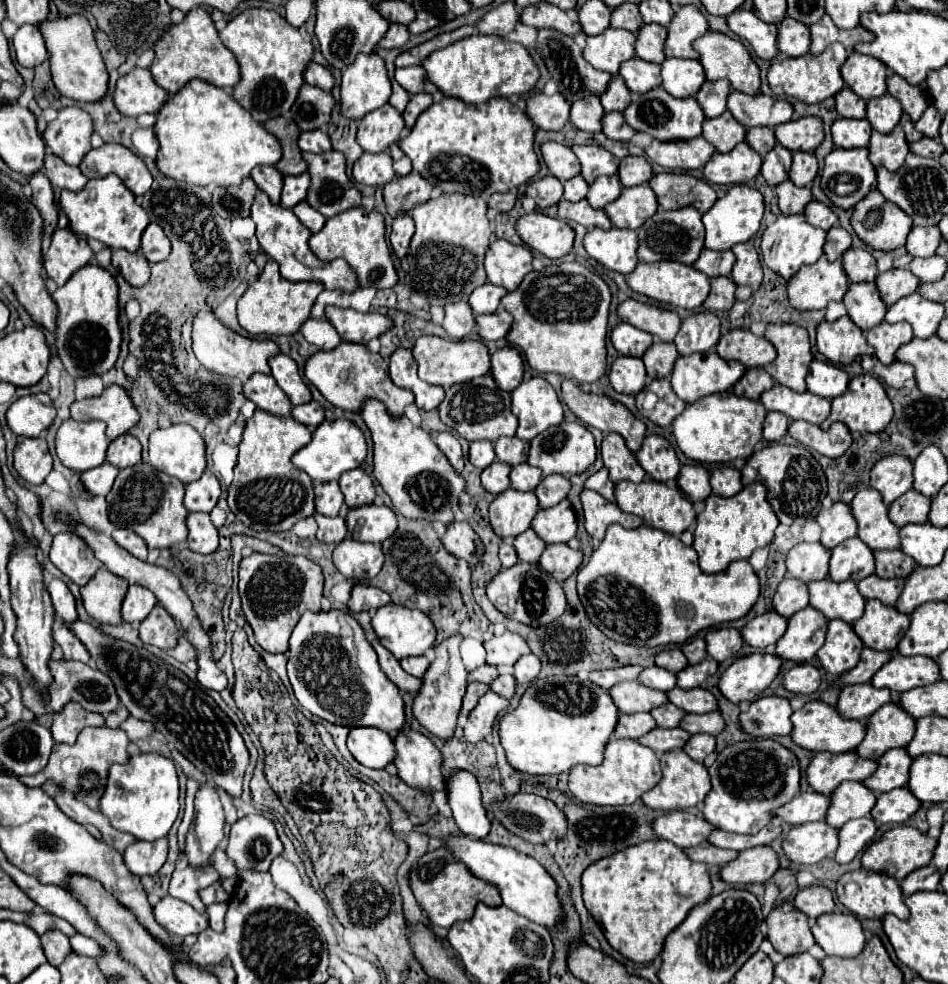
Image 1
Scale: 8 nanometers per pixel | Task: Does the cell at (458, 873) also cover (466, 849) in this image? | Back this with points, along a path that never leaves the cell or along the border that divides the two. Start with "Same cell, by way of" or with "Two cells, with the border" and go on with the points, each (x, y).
Two cells, with the border (445, 844), (451, 852), (454, 852), (455, 858), (465, 864), (477, 878), (485, 880), (489, 884), (494, 884), (499, 888), (502, 905)

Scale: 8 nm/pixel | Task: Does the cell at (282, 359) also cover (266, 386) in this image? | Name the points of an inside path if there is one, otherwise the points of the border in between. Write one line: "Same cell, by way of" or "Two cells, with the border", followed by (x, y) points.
Two cells, with the border (270, 375), (277, 381), (278, 387), (281, 387), (281, 390), (285, 392), (285, 394), (288, 396), (288, 399), (290, 400), (290, 403), (294, 407)

